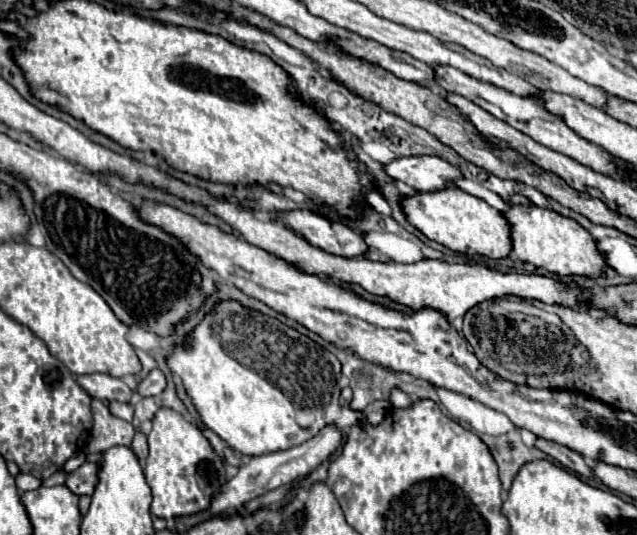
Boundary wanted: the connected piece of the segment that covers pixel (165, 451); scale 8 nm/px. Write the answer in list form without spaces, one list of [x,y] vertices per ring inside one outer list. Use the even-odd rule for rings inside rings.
[[[159,409],[153,417],[151,433],[147,435],[149,453],[145,461],[145,477],[153,491],[151,513],[155,517],[173,519],[193,515],[209,507],[211,495],[227,481],[223,459],[215,455],[205,435],[185,421],[173,409]]]

